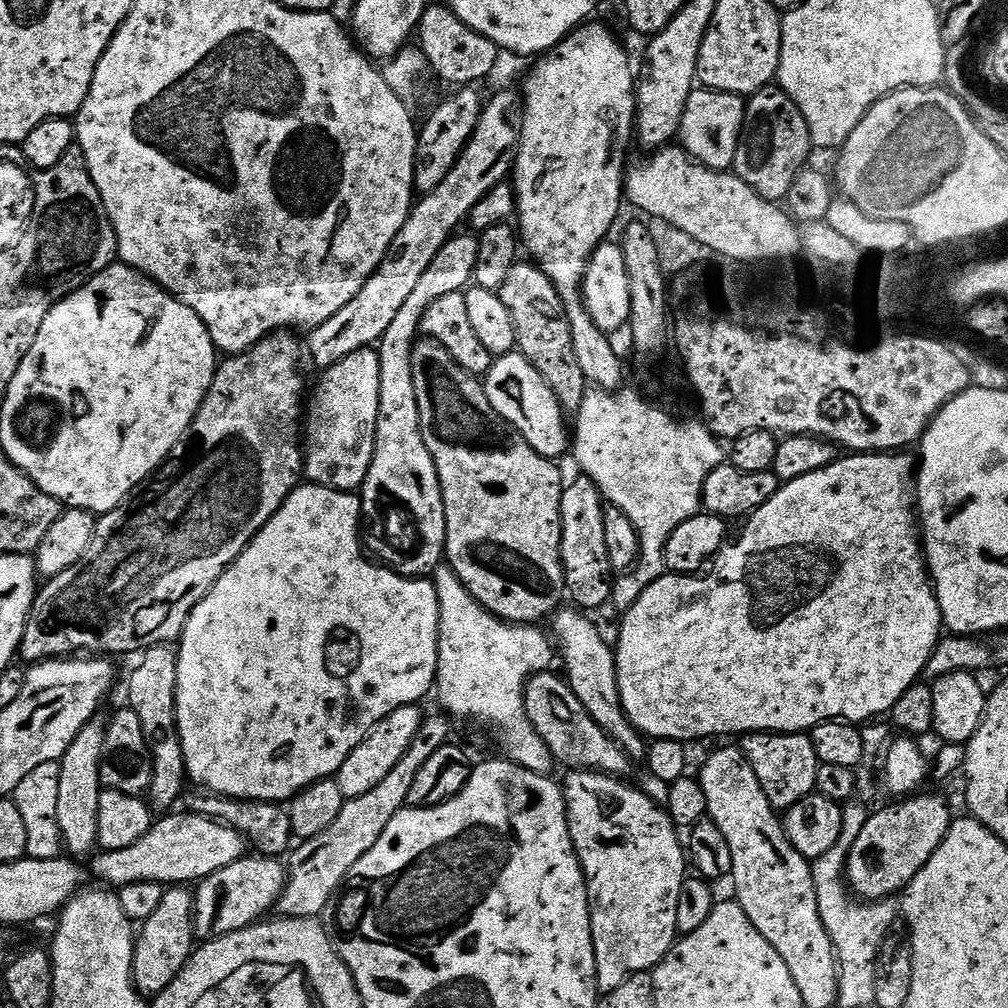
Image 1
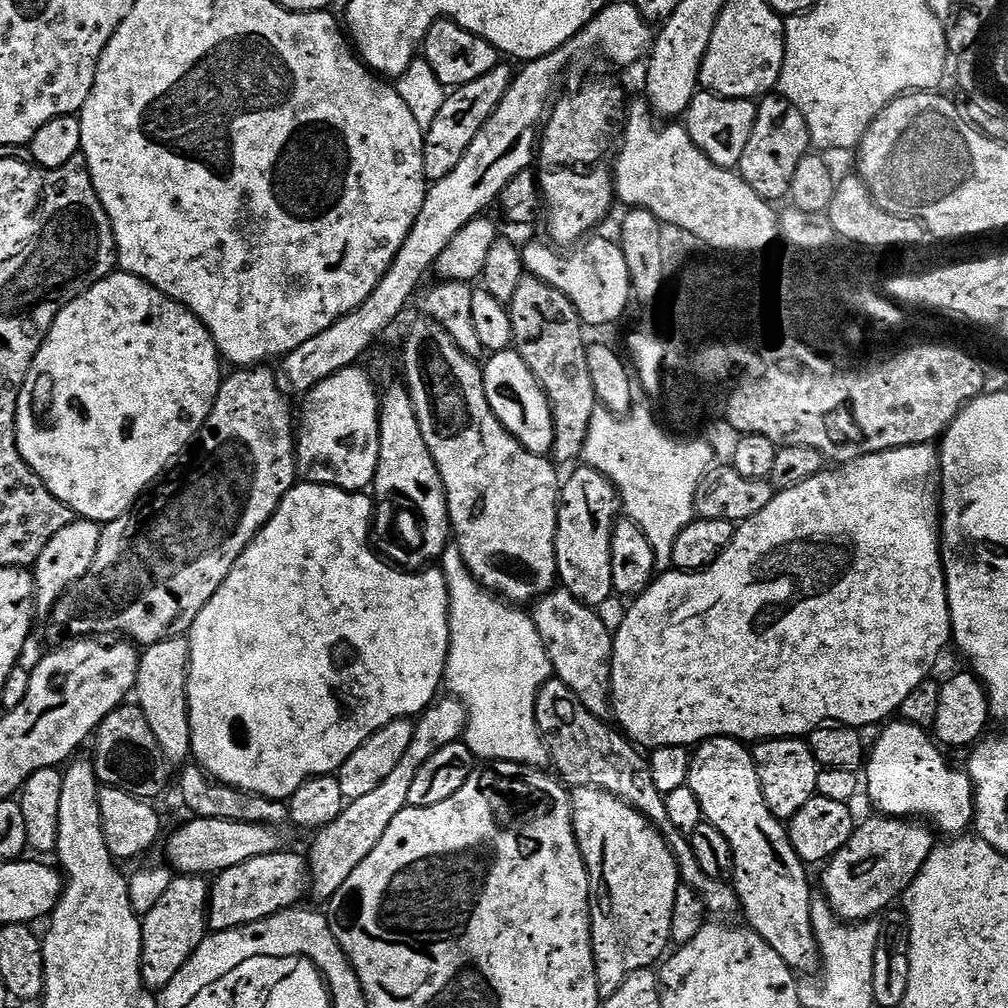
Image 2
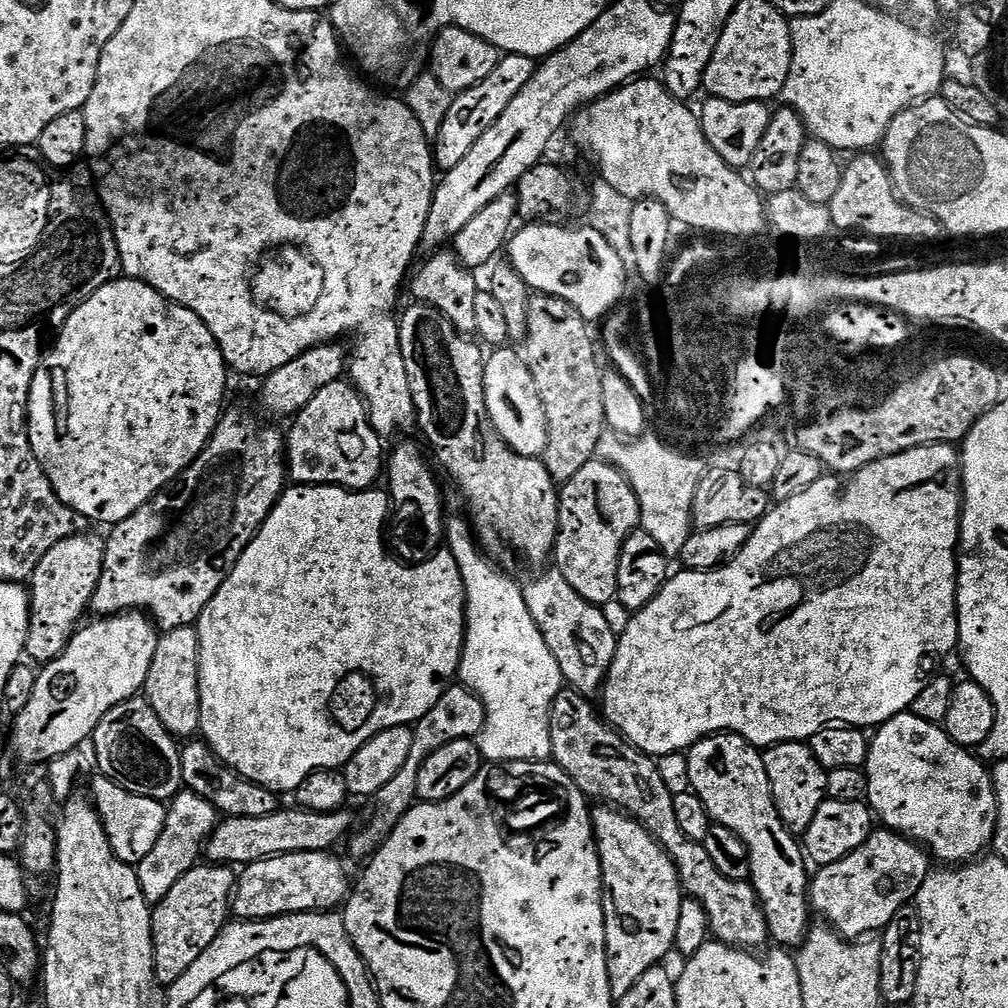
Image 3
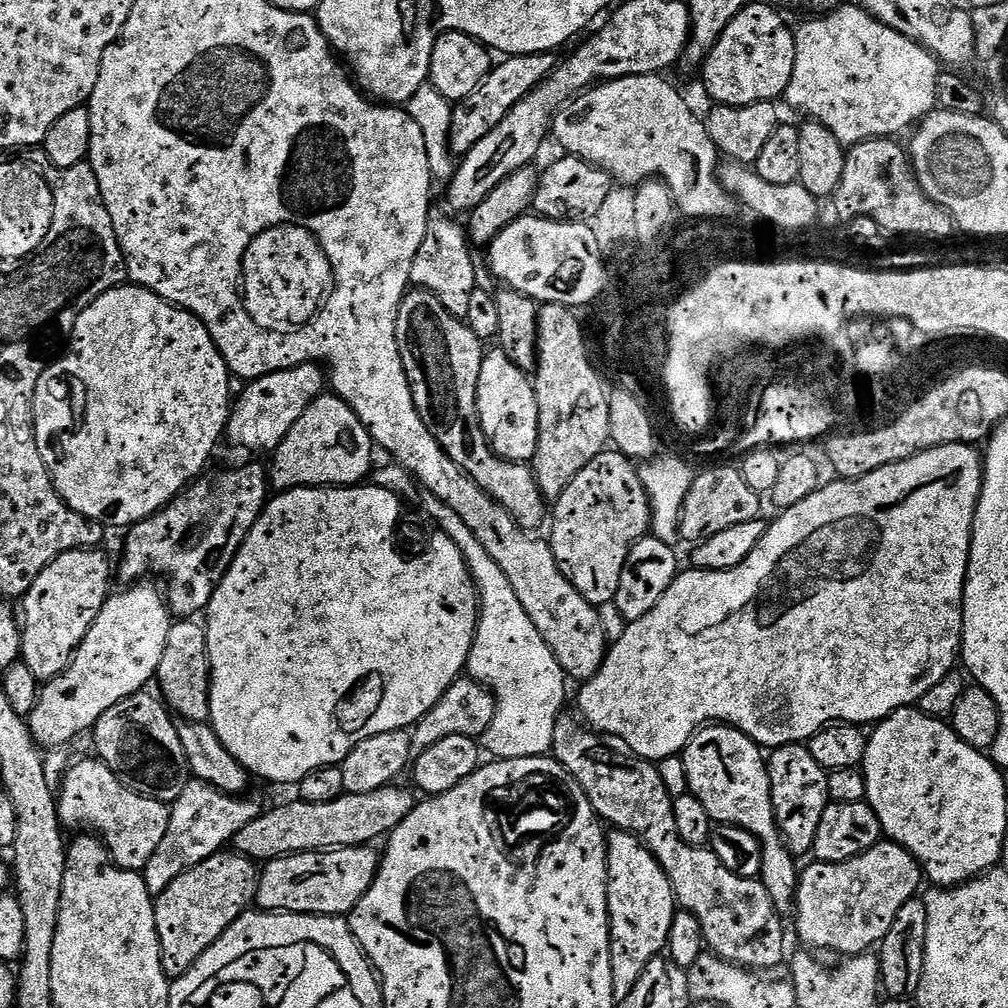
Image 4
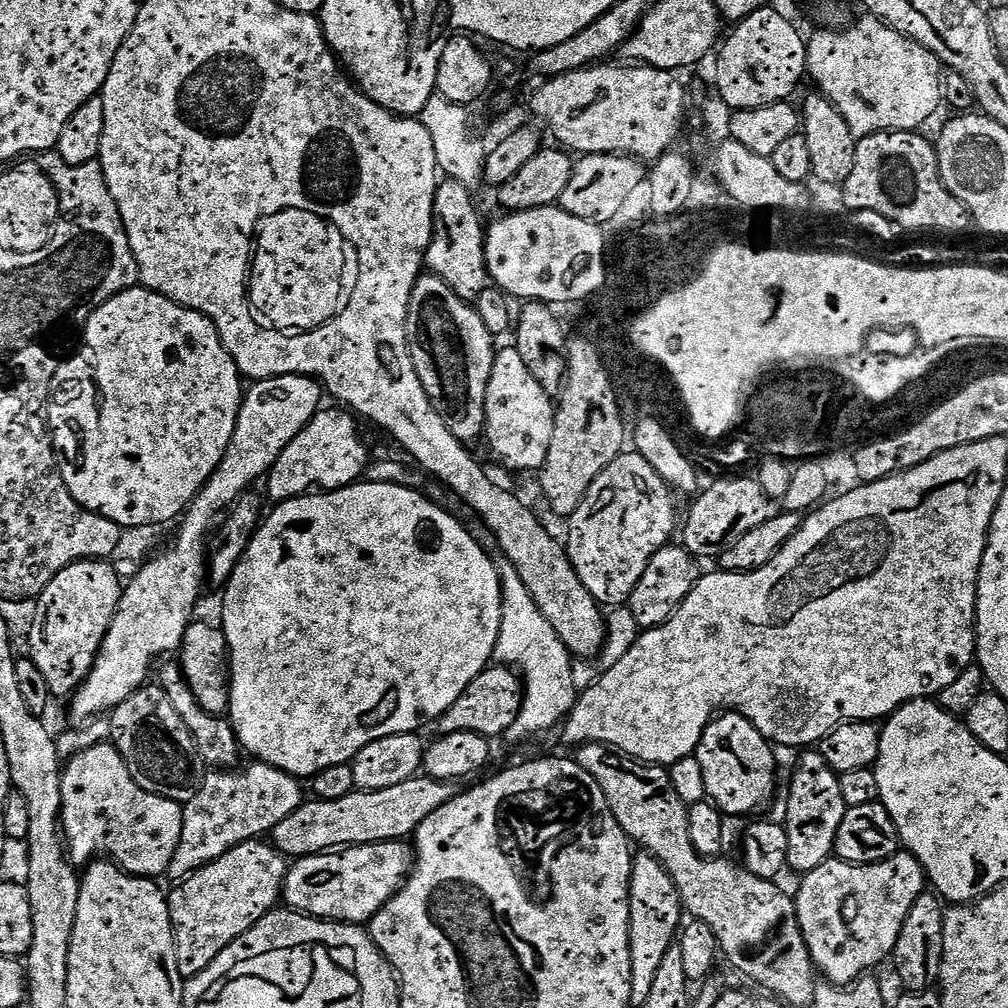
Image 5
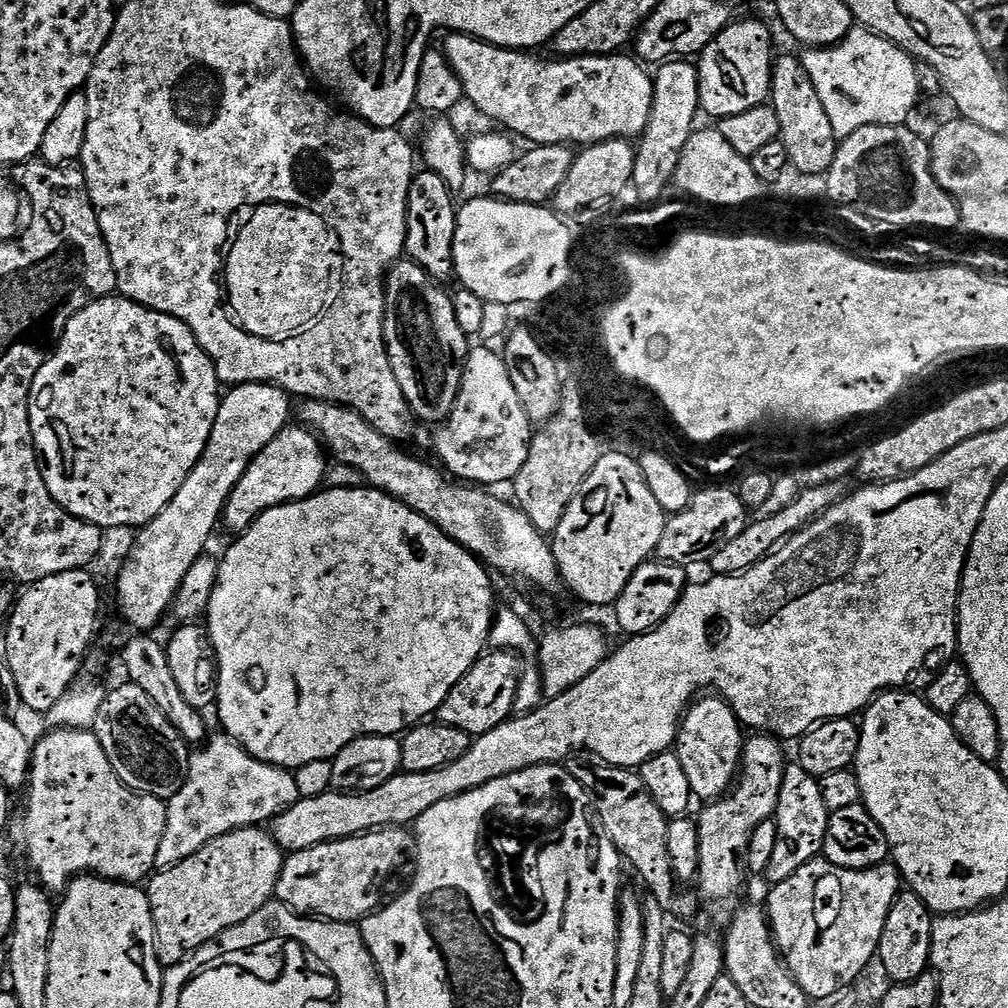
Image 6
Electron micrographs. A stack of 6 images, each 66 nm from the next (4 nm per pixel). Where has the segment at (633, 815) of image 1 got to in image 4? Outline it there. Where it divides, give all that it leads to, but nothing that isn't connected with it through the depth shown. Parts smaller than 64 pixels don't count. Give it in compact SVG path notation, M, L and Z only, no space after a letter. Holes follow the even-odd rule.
M619 830L606 840L608 863L608 923L612 983L617 1001L625 1000L647 964L668 947L668 935L678 911L670 878L655 854L632 835Z

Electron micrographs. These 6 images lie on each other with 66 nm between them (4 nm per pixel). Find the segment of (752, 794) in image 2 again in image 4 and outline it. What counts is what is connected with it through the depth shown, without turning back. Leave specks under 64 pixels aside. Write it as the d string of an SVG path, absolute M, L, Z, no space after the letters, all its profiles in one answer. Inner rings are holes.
M705 726L692 737L682 759L688 772L690 792L701 800L710 820L720 826L733 824L735 828L746 830L758 838L762 854L760 876L766 890L777 909L791 909L798 883L797 857L776 824L768 762L761 745L755 744L745 732L734 727Z

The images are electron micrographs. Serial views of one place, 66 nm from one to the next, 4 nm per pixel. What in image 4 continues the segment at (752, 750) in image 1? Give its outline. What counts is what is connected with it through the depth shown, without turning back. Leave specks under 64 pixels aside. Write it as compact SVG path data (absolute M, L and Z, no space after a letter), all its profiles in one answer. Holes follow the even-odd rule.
M783 744L767 757L772 805L776 811L776 824L793 853L808 852L812 839L818 834L818 822L830 803L828 795L829 773L814 758L804 744Z

